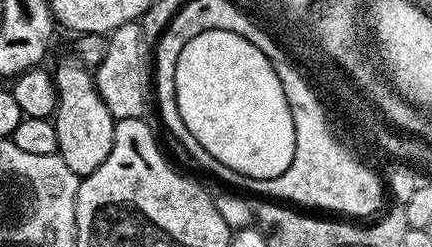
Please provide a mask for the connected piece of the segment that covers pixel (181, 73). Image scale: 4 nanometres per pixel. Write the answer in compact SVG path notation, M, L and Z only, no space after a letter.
M207 30L184 44L176 65L177 107L185 127L193 131L197 143L209 151L212 161L225 163L233 171L253 179L273 179L293 160L293 115L270 58L247 39L230 31Z

